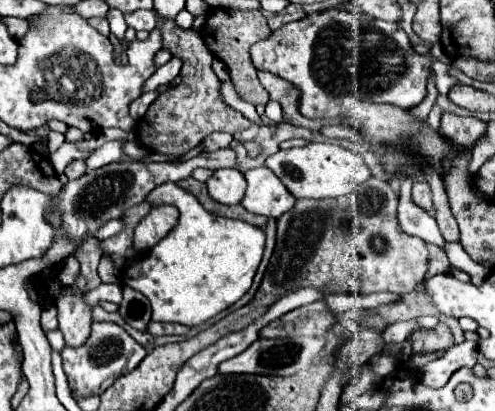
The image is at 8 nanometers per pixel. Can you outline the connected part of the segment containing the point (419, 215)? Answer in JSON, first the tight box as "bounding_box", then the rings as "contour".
{"bounding_box":[399,185,445,249],"contour":[[[401,185],[399,197],[399,225],[405,233],[417,235],[427,243],[435,243],[445,249],[445,239],[439,233],[439,227],[433,217],[429,217],[421,207],[417,207],[411,199],[411,185]]]}

